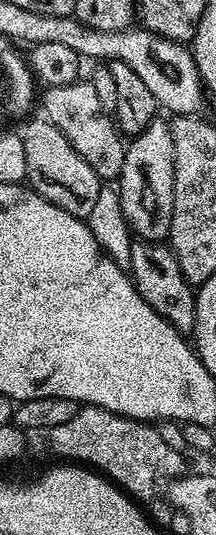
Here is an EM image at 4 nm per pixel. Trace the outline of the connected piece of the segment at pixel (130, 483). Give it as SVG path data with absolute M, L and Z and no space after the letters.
M83 405L68 424L56 424L56 428L49 430L48 438L51 448L62 457L59 459L93 468L125 493L143 500L152 497L161 482L181 478L188 470L181 452L158 430L161 429L149 422L137 422L99 406Z

